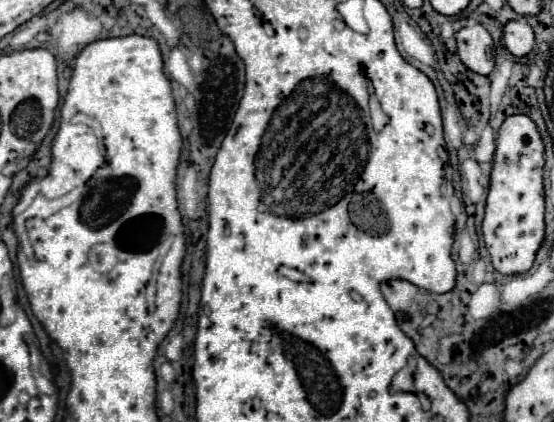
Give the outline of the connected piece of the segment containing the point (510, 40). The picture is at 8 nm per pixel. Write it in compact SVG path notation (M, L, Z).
M518 20L506 22L502 38L506 50L518 58L526 56L534 46L534 30L526 22L518 22Z

